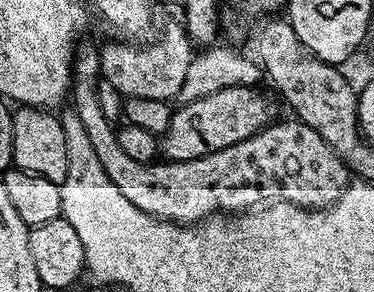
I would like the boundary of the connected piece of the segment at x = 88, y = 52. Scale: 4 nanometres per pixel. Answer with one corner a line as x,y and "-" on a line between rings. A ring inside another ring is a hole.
80,43
75,49
75,61
73,64
73,109
85,131
89,134
90,143
94,147
98,161
104,167
105,174
112,180
117,190
133,202
135,211
144,212
155,216
158,220
170,220
172,224
194,226
201,220
216,214
242,214
248,210
255,210
264,202
274,198
285,204
296,204
299,208
308,210
322,210
331,204
336,204
347,185
352,183
353,173
341,157
309,126
305,126
297,118
291,120
280,119
267,128
262,128
257,134
229,146
225,150
217,150
213,154
205,154
196,160
167,160
142,164
133,162
125,150
121,150
121,142
114,123
107,120
105,111
101,110
98,86
101,81
99,71
98,47
91,44

